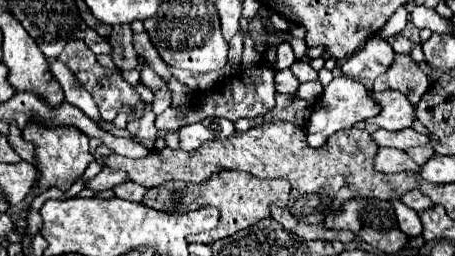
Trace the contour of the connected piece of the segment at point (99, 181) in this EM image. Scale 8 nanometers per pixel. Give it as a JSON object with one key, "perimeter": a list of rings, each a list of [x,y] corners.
{"perimeter":[[[103,167],[99,175],[95,175],[93,179],[85,181],[85,187],[93,189],[93,191],[103,191],[103,189],[111,189],[111,187],[123,183],[123,181],[127,181],[125,171],[115,171],[115,169]]]}

